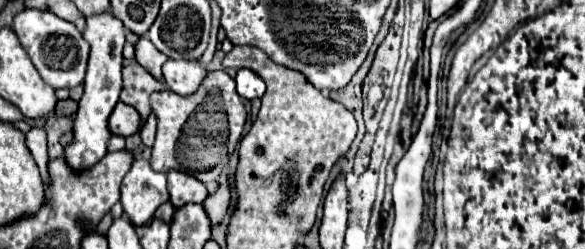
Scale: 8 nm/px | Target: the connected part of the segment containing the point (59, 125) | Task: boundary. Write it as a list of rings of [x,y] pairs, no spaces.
[[[48,118],[46,128],[48,132],[48,160],[56,160],[58,158],[58,138],[72,130],[72,118]]]

